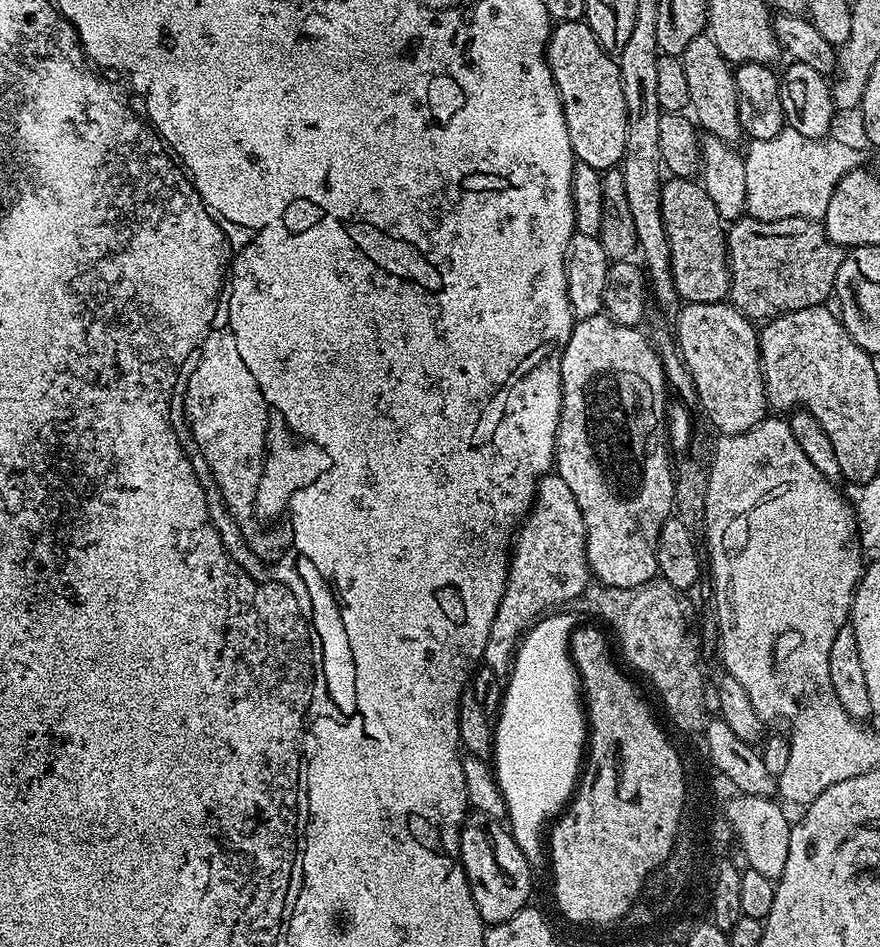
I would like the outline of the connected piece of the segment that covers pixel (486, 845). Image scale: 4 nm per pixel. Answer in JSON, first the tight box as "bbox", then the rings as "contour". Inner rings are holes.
{"bbox":[460,814,534,925],"contour":[[[479,814],[465,819],[460,826],[460,863],[464,866],[470,894],[474,894],[478,914],[485,925],[506,922],[514,918],[518,910],[529,907],[534,868],[522,854],[518,842],[514,842],[511,831],[501,821]]]}

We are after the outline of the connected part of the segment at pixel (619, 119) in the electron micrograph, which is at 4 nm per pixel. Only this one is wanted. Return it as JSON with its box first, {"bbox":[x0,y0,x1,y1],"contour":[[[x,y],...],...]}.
{"bbox":[548,20,626,170],"contour":[[[561,20],[553,27],[552,34],[548,38],[548,65],[552,71],[552,77],[556,83],[556,89],[560,95],[560,101],[564,107],[564,117],[566,118],[566,134],[570,134],[570,146],[572,147],[573,157],[579,163],[586,166],[594,166],[598,170],[615,168],[619,165],[620,159],[626,150],[626,98],[622,98],[622,78],[620,77],[620,65],[614,59],[613,53],[607,52],[590,30],[590,26],[584,20]]]}

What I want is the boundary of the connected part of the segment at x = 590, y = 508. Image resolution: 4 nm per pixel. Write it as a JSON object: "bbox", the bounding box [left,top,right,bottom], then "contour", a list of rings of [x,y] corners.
{"bbox":[554,314,675,588],"contour":[[[607,314],[594,318],[575,321],[572,325],[570,342],[566,342],[564,352],[560,355],[560,377],[562,378],[562,410],[556,431],[556,459],[554,472],[570,486],[574,494],[574,502],[578,502],[578,510],[582,510],[582,518],[586,522],[586,554],[588,555],[588,570],[593,577],[596,576],[605,588],[629,588],[642,586],[647,580],[657,579],[656,547],[658,546],[658,530],[673,515],[673,500],[675,498],[674,467],[670,455],[668,433],[666,431],[666,379],[664,376],[663,362],[654,347],[653,341],[647,340],[640,333],[639,327],[631,328],[622,326],[618,321]]]}

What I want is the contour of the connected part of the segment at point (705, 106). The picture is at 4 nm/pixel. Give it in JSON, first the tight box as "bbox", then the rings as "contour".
{"bbox":[680,34,745,146],"contour":[[[707,34],[694,38],[694,42],[686,46],[680,61],[690,86],[690,112],[695,123],[709,136],[733,146],[739,145],[739,140],[743,141],[745,135],[738,118],[738,90],[733,65],[729,64],[722,50],[714,46],[712,37]]]}

